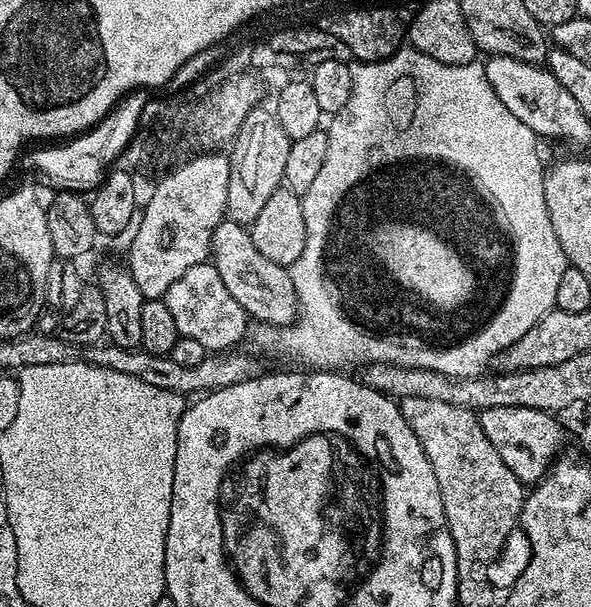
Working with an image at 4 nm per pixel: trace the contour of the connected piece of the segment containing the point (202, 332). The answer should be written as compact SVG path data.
M213 263L189 267L189 271L185 271L185 275L181 275L181 279L175 280L170 285L169 291L161 300L165 303L165 307L169 307L169 312L177 323L179 335L185 339L194 339L197 343L201 343L201 347L205 347L208 353L234 350L238 346L235 344L242 339L246 331L248 334L249 318L247 312L243 310L241 303L237 303L237 299L233 299L233 295L229 295L225 282L221 280L221 275L217 275L217 267Z

